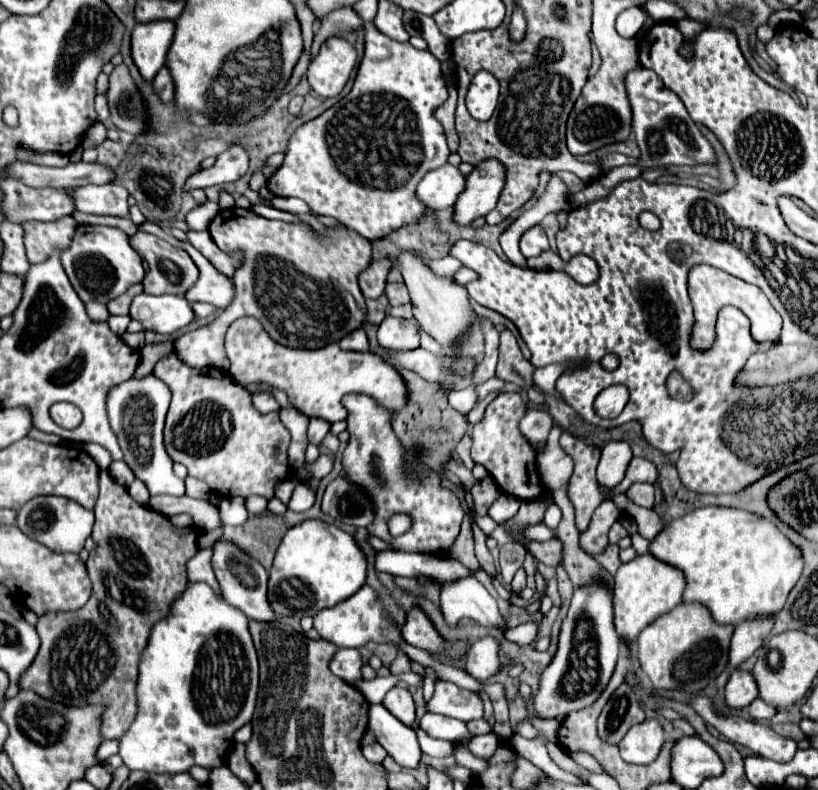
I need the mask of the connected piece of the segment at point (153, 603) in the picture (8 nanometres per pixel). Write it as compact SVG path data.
M100 470L95 526L91 532L95 548L87 560L93 594L89 602L75 612L47 612L39 618L37 634L41 638L41 648L31 668L23 674L21 688L33 690L49 700L55 698L59 704L107 704L107 712L103 714L103 736L121 738L137 716L135 686L139 674L139 658L147 648L151 628L169 614L171 604L185 592L189 584L185 564L199 552L199 534L201 530L197 526L175 526L167 516L151 512L151 508L143 504L137 504L129 496L127 488L117 484L108 470Z

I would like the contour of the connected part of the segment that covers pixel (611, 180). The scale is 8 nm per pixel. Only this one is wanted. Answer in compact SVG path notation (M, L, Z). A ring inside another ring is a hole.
M635 68L627 74L625 84L627 84L627 92L629 92L631 108L633 108L633 132L639 140L641 158L633 166L611 168L605 176L591 182L581 192L573 194L571 196L573 208L579 208L579 206L599 200L599 198L605 198L619 182L629 180L629 178L637 178L637 176L641 176L641 172L645 168L651 168L651 166L667 166L669 168L669 166L697 166L697 164L715 166L717 164L717 156L715 156L713 146L701 134L697 124L689 118L683 102L679 98L675 98L675 94L669 88L665 88L665 84L659 80L659 76L655 76L655 72L651 72L647 68Z

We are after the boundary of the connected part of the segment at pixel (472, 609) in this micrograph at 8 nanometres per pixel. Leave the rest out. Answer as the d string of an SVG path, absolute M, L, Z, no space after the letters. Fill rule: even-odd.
M475 576L441 584L441 610L449 624L457 624L469 616L483 626L503 630L503 616L495 600Z

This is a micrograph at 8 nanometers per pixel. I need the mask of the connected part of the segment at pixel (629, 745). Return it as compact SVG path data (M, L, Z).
M657 718L635 724L619 742L623 760L629 764L651 764L665 744L665 732Z

